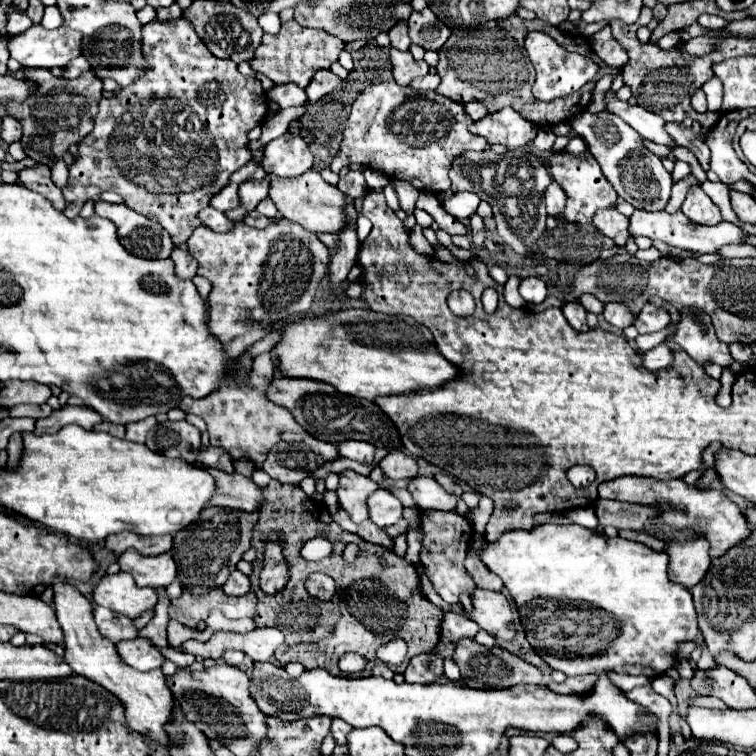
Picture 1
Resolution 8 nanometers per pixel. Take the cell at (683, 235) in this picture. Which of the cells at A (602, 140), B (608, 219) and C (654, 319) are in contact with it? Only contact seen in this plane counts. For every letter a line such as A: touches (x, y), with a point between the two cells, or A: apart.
A: touches (649, 210)
B: touches (628, 227)
C: apart

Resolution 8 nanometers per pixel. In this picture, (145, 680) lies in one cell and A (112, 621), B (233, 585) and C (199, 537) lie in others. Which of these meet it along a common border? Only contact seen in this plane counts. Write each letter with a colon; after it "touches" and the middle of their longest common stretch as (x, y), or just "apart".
A: touches (98, 630)
B: apart
C: apart

